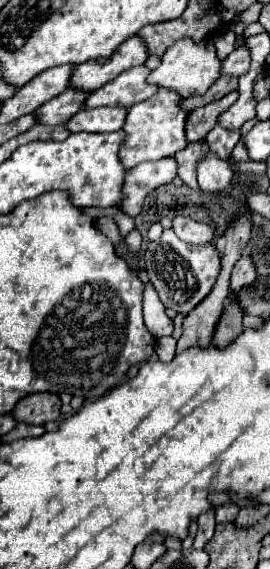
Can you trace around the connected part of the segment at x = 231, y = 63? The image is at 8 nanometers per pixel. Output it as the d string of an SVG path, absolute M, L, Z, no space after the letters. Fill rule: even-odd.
M245 41L223 61L223 75L235 75L241 77L243 73L249 71L249 63L251 63L251 53L249 47L245 45Z

